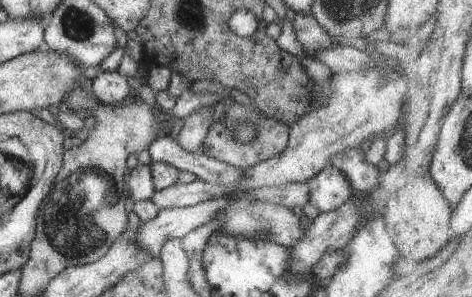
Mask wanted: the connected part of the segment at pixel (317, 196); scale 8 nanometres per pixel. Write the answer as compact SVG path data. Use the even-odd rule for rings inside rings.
M334 166L322 168L307 182L309 199L320 212L336 209L341 203L351 196L351 187L347 177Z

